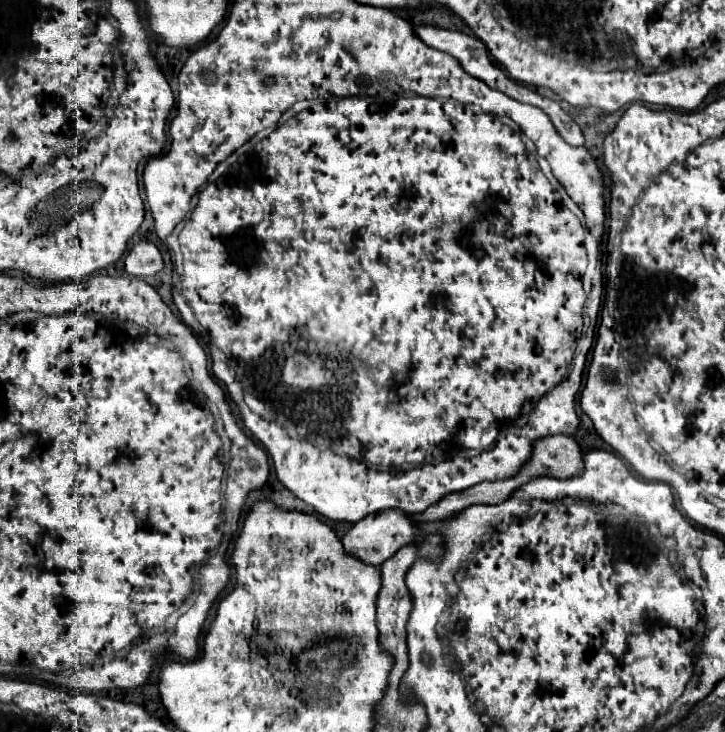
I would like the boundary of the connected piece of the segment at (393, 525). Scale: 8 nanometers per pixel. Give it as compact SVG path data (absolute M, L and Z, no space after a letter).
M388 509L384 513L372 513L372 517L364 517L364 521L358 521L344 537L342 537L342 545L344 551L360 561L364 561L366 565L374 565L380 567L386 559L390 559L400 547L410 545L414 535L418 533L416 523L412 519L408 519L404 513L396 513L396 509Z

